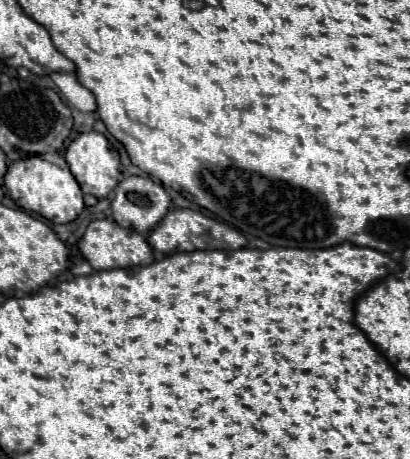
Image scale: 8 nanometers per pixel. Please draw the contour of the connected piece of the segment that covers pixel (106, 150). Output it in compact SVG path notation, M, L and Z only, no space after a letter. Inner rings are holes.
M88 131L78 135L66 149L66 163L72 171L72 175L76 177L76 181L80 183L80 189L88 195L94 195L98 199L108 197L120 177L120 157L118 151L110 145L110 141L96 131Z

